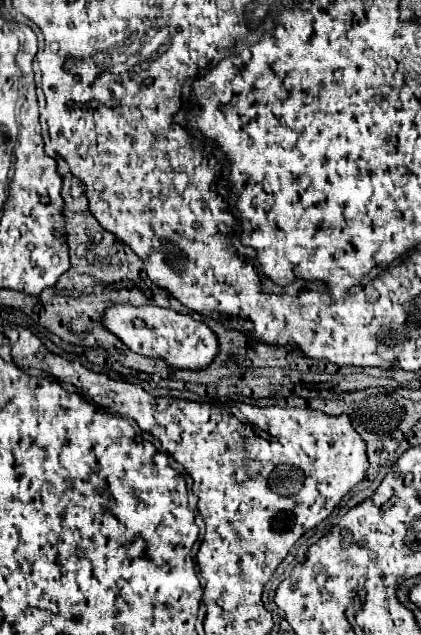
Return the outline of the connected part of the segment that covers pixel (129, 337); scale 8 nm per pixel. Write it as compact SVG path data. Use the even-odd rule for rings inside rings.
M118 305L104 313L104 325L108 331L112 331L116 337L122 339L122 343L132 349L138 355L144 357L156 357L166 361L174 369L190 369L190 371L202 371L220 353L220 343L216 339L216 333L206 327L202 321L194 321L190 315L176 313L172 309L162 309L156 305Z

